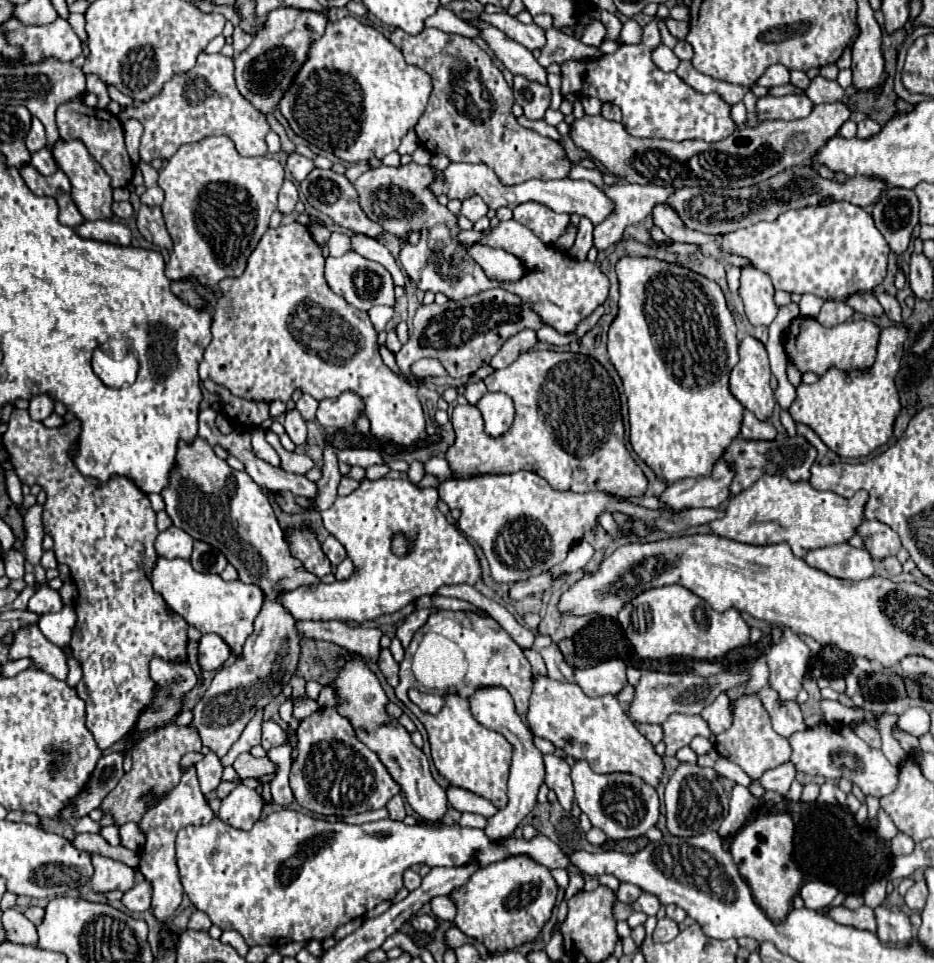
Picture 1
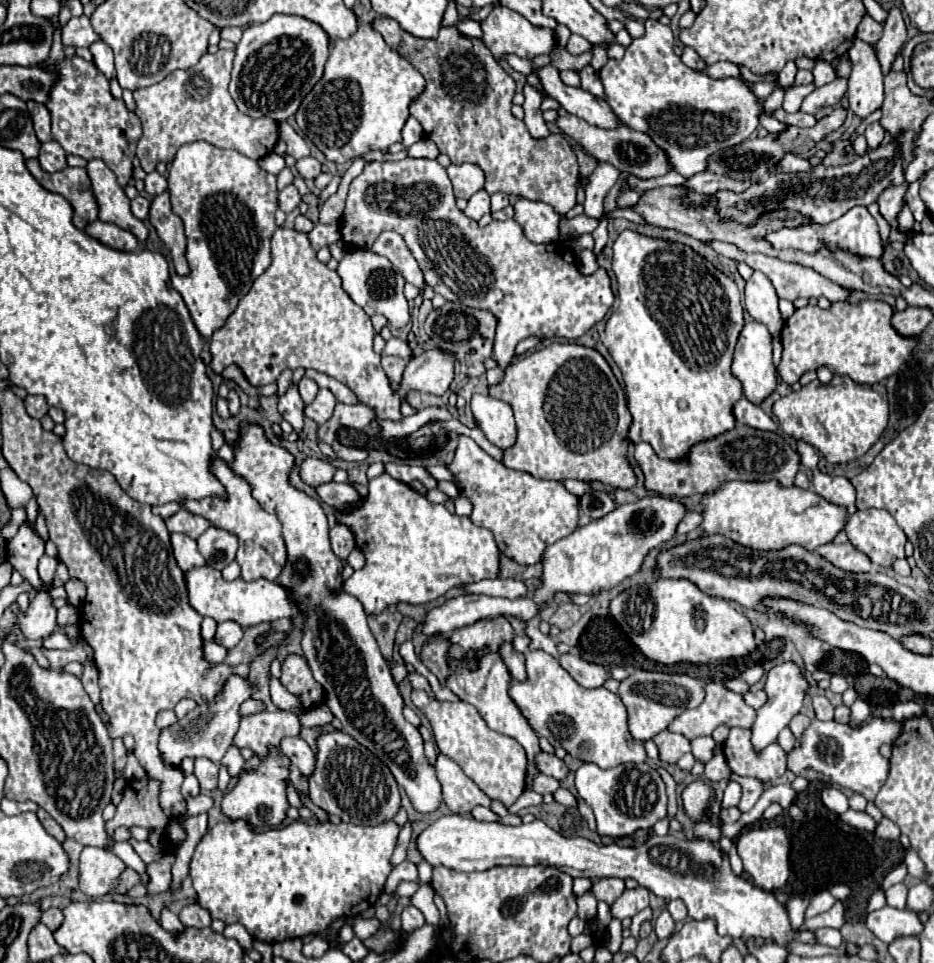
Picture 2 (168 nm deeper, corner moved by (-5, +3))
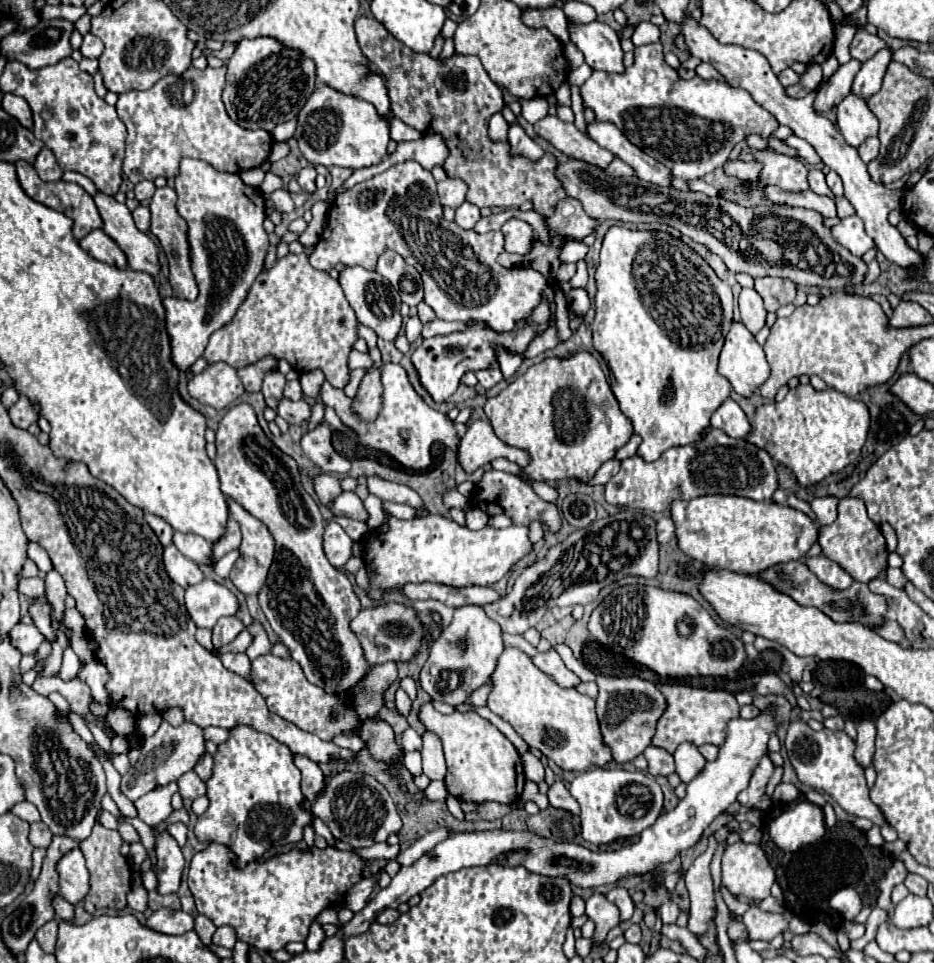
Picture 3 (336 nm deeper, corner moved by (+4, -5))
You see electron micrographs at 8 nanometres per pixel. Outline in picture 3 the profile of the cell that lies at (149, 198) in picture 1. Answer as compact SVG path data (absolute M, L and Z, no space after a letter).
M141 181L141 183L135 185L135 199L139 199L141 203L145 203L145 201L149 201L153 197L155 189L157 187L153 185L153 181Z

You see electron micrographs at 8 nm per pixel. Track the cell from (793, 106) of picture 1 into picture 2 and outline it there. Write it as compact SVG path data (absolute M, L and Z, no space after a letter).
M836 79L824 87L814 89L810 95L804 97L800 111L816 115L824 107L834 107L840 101L840 97L846 93L846 83L848 83L846 79Z

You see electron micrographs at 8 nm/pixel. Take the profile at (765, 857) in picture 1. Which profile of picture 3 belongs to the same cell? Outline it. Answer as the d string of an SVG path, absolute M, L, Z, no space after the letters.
M737 841L723 853L721 865L723 885L733 893L747 897L749 901L761 901L769 897L769 889L775 881L775 871L759 845Z

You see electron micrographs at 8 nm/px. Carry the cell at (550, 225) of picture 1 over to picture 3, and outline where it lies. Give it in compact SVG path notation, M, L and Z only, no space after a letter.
M509 219L501 227L501 233L505 237L505 251L507 253L525 255L531 249L531 241L535 239L531 225L521 219Z

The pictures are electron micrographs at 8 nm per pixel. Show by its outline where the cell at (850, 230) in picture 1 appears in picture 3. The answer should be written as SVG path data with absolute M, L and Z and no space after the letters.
M853 215L853 217L845 217L841 219L839 225L835 225L833 229L833 237L837 243L841 243L843 247L847 247L853 255L861 257L863 253L867 253L871 247L875 247L873 239L865 233L863 221Z

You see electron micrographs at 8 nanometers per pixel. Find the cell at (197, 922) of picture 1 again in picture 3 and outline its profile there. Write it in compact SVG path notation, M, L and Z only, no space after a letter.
M163 907L147 917L147 927L165 935L183 935L193 929L193 917L183 911Z

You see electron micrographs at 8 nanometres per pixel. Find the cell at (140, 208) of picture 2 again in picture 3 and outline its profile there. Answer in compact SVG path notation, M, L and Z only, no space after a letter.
M139 205L133 211L133 219L135 219L135 225L139 231L143 231L143 233L149 231L149 207L147 205Z

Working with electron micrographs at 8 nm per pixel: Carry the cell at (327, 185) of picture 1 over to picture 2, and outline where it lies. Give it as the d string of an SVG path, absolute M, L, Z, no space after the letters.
M382 231L376 237L376 241L372 245L372 251L378 253L378 255L388 257L392 261L392 265L398 267L398 271L402 273L402 277L408 283L412 283L416 287L422 287L424 275L422 275L416 259L412 257L412 253L408 251L404 239L398 233L394 233L394 231Z

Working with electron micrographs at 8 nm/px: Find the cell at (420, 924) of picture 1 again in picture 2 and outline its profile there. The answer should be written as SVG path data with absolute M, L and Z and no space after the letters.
M406 907L404 911L402 911L402 917L400 917L400 921L402 921L402 929L406 931L406 933L412 933L414 929L420 929L420 927L424 927L426 925L426 921L424 921L424 915L416 909L416 907Z

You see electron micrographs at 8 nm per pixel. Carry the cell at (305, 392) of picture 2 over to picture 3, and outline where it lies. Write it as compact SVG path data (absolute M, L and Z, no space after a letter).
M297 379L295 381L287 381L287 385L283 389L283 395L287 399L291 399L291 401L299 401L301 399L301 385L299 385L299 381Z

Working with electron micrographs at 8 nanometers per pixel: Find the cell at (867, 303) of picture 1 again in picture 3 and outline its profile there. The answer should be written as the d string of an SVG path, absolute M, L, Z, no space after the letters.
M761 277L755 279L755 291L761 293L767 311L777 311L779 307L793 303L795 299L795 283L781 277Z

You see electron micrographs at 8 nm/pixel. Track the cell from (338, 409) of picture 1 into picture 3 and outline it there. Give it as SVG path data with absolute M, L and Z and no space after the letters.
M281 399L277 403L277 413L291 425L301 425L311 417L311 407L305 401L291 401L291 399Z

